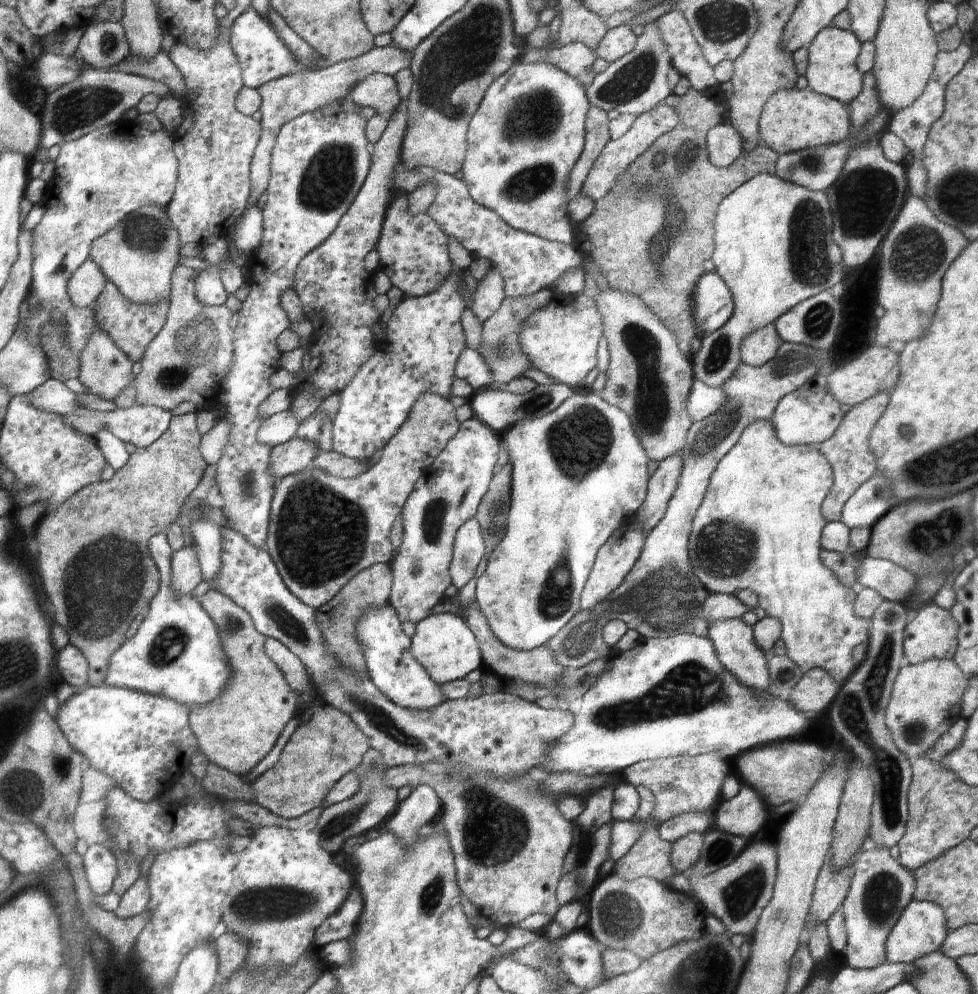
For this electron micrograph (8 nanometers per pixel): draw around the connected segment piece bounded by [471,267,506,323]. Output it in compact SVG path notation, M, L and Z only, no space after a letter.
M490 267L486 278L478 282L473 298L471 310L480 322L484 323L496 313L506 297L503 279L495 269Z

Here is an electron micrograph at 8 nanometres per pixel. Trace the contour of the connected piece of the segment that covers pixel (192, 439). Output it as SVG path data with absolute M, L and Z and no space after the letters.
M189 413L186 415L176 415L173 419L171 428L156 442L153 446L143 448L140 447L132 454L131 460L126 464L125 468L118 470L110 481L100 481L93 483L88 487L82 488L72 499L64 503L56 515L46 517L42 522L38 522L37 538L40 544L39 556L40 564L39 579L41 588L47 602L52 610L53 621L58 622L68 632L70 644L78 646L84 655L88 658L91 665L89 681L91 685L106 684L107 677L111 668L112 658L129 642L128 630L134 624L134 620L142 615L148 616L151 612L152 602L157 598L161 590L162 576L159 570L159 565L156 563L155 557L151 552L152 540L171 526L176 524L181 518L182 510L186 500L190 498L190 494L200 486L200 482L204 480L204 474L208 470L209 463L204 458L203 454L203 439L205 438L200 432L199 419L197 413Z

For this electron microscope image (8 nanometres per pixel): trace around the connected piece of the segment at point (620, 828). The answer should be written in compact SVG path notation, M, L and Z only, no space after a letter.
M633 819L614 821L608 859L620 861L633 848L646 828L646 821L634 821Z

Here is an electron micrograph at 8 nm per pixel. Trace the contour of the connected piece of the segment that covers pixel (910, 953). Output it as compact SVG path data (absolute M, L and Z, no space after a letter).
M913 900L887 940L887 960L890 963L913 963L914 960L939 951L946 942L949 930L944 910L938 904Z

